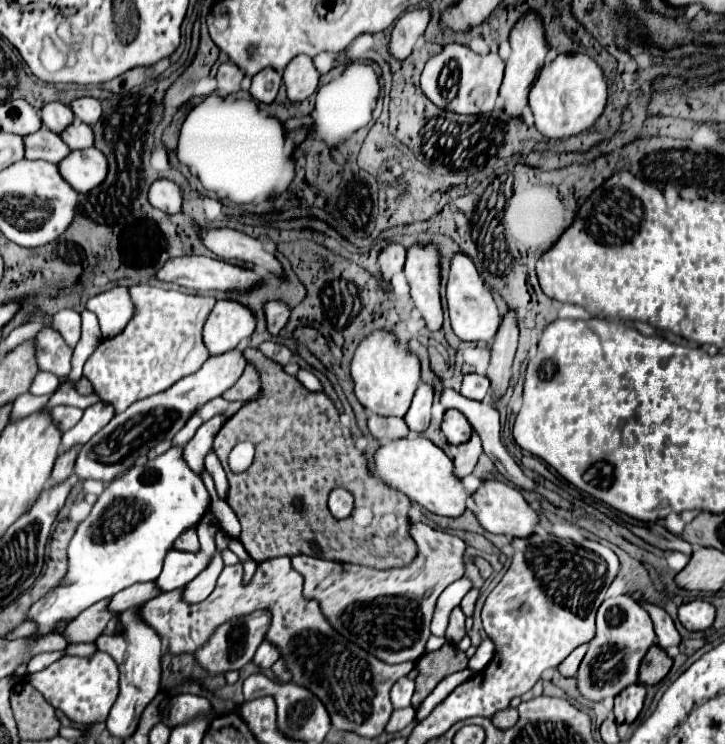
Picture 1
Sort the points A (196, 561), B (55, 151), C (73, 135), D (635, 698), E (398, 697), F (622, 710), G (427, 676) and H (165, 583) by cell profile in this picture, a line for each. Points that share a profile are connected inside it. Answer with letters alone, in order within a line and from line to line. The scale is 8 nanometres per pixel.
A H
B
C
D F
E
G

